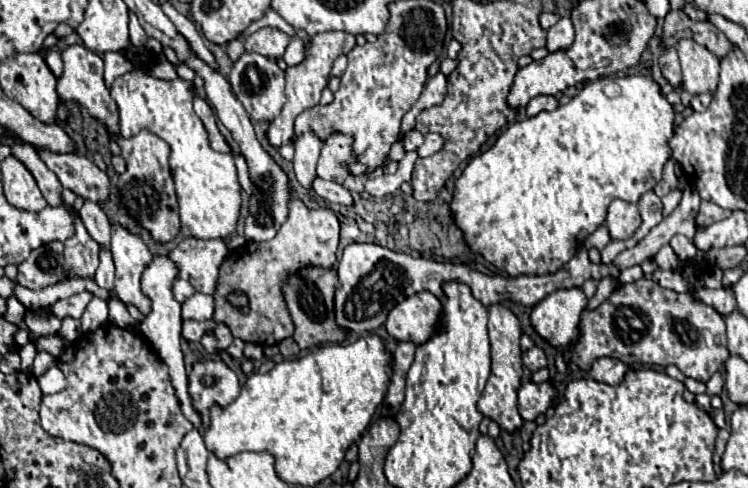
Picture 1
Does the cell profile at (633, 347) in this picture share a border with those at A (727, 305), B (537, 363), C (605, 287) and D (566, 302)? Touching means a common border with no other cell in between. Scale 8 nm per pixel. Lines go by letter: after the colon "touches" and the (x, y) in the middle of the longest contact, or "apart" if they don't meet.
A: touches (706, 304)
B: apart
C: touches (604, 300)
D: touches (578, 324)

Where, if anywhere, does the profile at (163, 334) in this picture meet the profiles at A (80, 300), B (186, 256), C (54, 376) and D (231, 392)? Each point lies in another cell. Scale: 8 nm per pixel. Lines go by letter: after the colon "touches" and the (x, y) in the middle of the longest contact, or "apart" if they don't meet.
A: apart
B: touches (174, 263)
C: apart
D: touches (192, 402)

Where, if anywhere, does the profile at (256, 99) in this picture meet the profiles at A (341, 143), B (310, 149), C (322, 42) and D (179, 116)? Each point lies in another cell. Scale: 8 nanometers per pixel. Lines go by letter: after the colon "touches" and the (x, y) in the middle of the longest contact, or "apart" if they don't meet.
A: apart
B: apart
C: touches (285, 98)
D: apart

